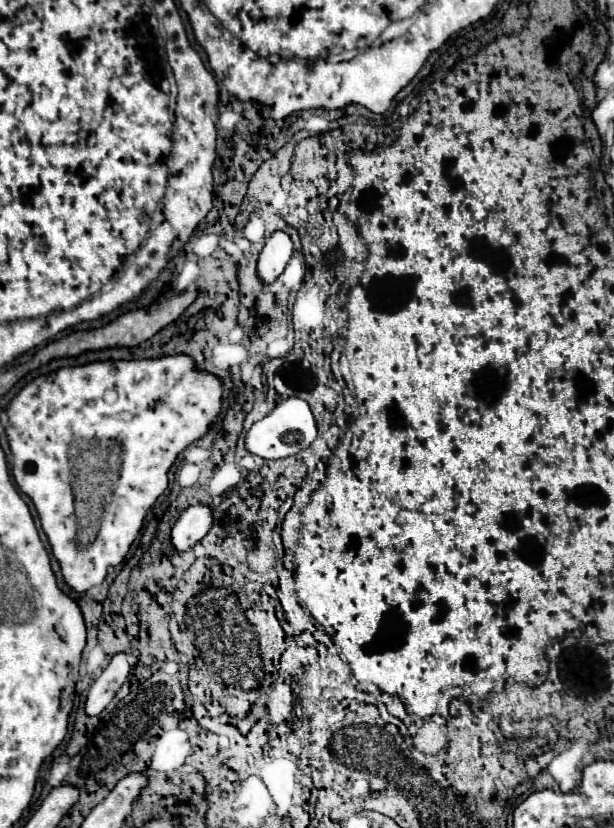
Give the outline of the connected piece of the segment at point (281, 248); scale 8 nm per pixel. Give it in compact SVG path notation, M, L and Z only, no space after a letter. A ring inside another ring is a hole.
M275 231L267 239L257 261L257 279L261 281L261 285L275 283L275 279L283 273L291 253L293 253L293 243L289 235L283 231Z

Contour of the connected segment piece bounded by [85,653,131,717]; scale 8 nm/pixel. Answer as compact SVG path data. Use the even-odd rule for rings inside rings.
M119 653L111 659L111 663L103 669L103 673L95 679L95 683L91 685L91 689L87 693L85 713L89 717L99 715L111 703L111 699L115 697L119 687L125 683L129 669L131 669L131 665L129 665L125 653Z

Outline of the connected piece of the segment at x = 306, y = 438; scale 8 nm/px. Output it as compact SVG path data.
M287 397L285 401L277 403L277 407L267 417L251 425L251 429L245 435L245 449L263 459L283 459L307 449L315 437L317 437L317 423L313 419L309 405L299 397Z

